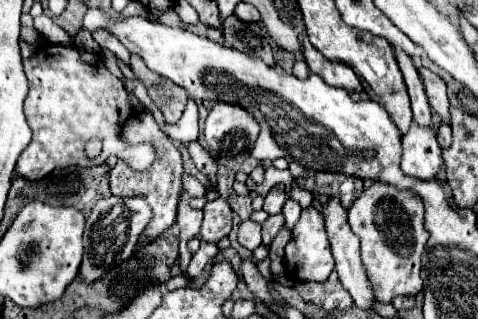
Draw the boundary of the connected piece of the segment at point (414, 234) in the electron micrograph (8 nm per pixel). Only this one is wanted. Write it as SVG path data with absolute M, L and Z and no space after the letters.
M373 182L371 188L367 188L349 208L349 226L360 240L361 260L379 302L391 302L397 296L419 294L423 290L421 256L429 240L429 232L423 226L421 196L385 182Z

